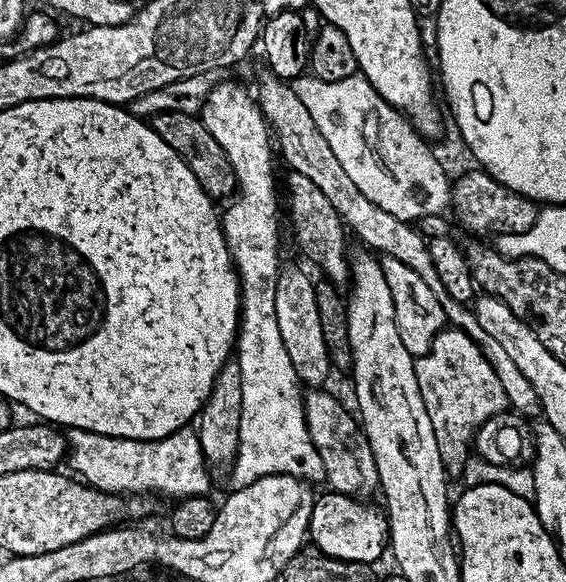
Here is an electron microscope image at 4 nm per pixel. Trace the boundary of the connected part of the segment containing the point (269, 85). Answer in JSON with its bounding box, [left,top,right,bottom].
[255,73,542,419]

